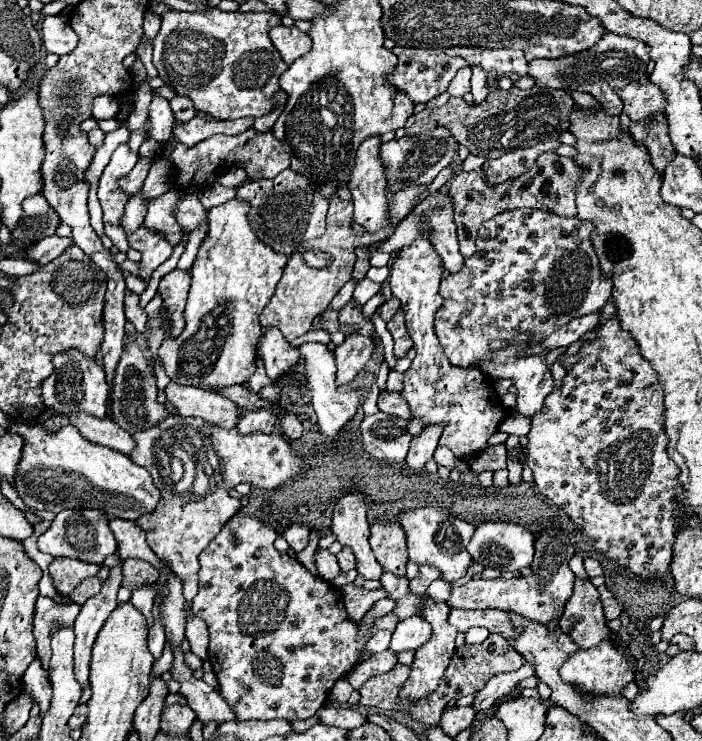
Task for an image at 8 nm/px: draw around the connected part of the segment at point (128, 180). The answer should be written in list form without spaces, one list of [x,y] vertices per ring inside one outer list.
[[[140,156],[136,166],[134,166],[134,170],[130,174],[126,174],[124,178],[120,178],[120,186],[128,192],[128,196],[132,196],[132,194],[136,194],[136,190],[140,190],[150,166],[152,166],[152,160]]]

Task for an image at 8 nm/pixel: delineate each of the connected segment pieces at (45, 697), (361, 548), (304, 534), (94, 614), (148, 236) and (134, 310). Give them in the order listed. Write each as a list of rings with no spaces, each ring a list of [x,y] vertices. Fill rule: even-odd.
[[[40,658],[32,660],[32,664],[26,668],[22,680],[24,680],[28,692],[38,700],[40,716],[44,716],[44,712],[48,710],[48,702],[52,698],[52,688],[48,682],[48,670],[42,666]]]
[[[348,494],[340,498],[334,510],[334,534],[342,546],[352,548],[356,556],[356,570],[364,580],[380,580],[382,568],[378,566],[368,544],[370,526],[366,522],[366,504],[362,494]]]
[[[294,524],[290,526],[282,536],[286,538],[286,542],[290,544],[290,548],[294,552],[302,552],[306,546],[308,546],[308,534],[310,530],[306,526],[300,526],[300,524]]]
[[[120,566],[110,570],[108,582],[102,586],[100,594],[86,600],[80,608],[80,614],[74,622],[76,632],[76,644],[74,644],[74,662],[76,662],[76,680],[86,688],[88,686],[88,670],[90,670],[90,652],[92,644],[104,626],[110,612],[118,606],[116,592],[120,588],[122,574]]]
[[[140,224],[138,230],[130,232],[126,230],[126,238],[128,244],[136,250],[142,252],[142,270],[140,270],[140,278],[144,278],[148,282],[150,274],[164,262],[170,258],[170,254],[174,252],[174,246],[156,230],[150,230],[146,224]]]
[[[128,294],[124,300],[126,306],[126,320],[130,320],[138,332],[148,332],[148,314],[138,306],[138,294]]]

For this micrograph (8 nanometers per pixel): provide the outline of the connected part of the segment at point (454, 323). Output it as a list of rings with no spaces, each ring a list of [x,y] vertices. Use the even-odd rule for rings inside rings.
[[[514,208],[514,210],[506,210],[502,214],[496,214],[494,218],[486,220],[482,226],[480,226],[480,232],[478,232],[478,238],[476,238],[476,254],[472,254],[470,258],[464,260],[464,266],[460,272],[454,272],[454,274],[448,274],[446,278],[442,278],[440,282],[440,296],[444,298],[444,304],[442,308],[436,312],[436,320],[434,320],[434,330],[436,330],[436,336],[448,356],[448,360],[454,364],[454,366],[464,366],[464,368],[478,368],[482,370],[484,374],[488,374],[488,378],[510,378],[514,380],[516,388],[518,388],[518,404],[516,404],[516,410],[528,418],[532,418],[536,412],[544,410],[544,398],[554,390],[554,378],[552,378],[552,372],[548,370],[548,364],[546,364],[546,356],[548,356],[548,350],[540,352],[540,354],[532,354],[532,356],[524,356],[526,350],[530,350],[532,346],[538,346],[538,340],[544,340],[546,336],[550,336],[560,324],[568,324],[572,318],[578,318],[578,316],[584,316],[584,314],[592,314],[594,310],[598,312],[612,296],[612,278],[604,276],[604,272],[600,270],[600,264],[598,264],[598,256],[596,256],[596,250],[592,246],[592,232],[594,232],[594,226],[592,222],[586,222],[586,220],[580,220],[580,218],[566,218],[566,216],[558,216],[550,210],[544,210],[544,208]],[[530,332],[530,338],[522,344],[514,344],[512,340],[520,334],[526,334]],[[494,340],[504,340],[506,346],[500,348],[500,350],[490,350],[490,342]]]

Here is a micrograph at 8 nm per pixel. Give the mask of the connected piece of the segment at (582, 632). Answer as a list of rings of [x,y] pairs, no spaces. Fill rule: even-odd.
[[[576,580],[574,582],[574,594],[572,598],[566,602],[566,608],[564,608],[564,614],[558,622],[560,630],[570,634],[570,638],[580,646],[580,648],[596,648],[602,640],[610,640],[614,642],[620,650],[624,650],[624,656],[630,660],[632,668],[634,668],[634,676],[636,676],[636,684],[638,686],[644,686],[644,676],[638,672],[638,664],[636,664],[636,658],[632,654],[632,650],[628,648],[628,644],[616,634],[612,632],[608,626],[606,626],[606,618],[602,614],[602,604],[600,604],[600,598],[598,598],[598,590],[592,586],[592,582],[582,582],[582,580]]]

